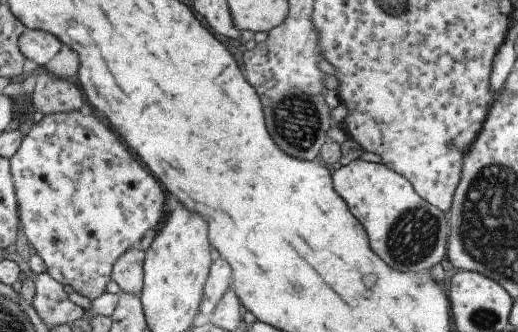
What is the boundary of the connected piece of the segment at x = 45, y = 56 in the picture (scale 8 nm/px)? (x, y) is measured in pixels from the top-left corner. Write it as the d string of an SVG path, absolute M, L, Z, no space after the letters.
M25 30L17 39L18 51L38 66L45 66L60 50L60 42L46 34L46 32L38 32L38 30Z

